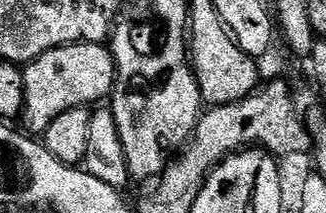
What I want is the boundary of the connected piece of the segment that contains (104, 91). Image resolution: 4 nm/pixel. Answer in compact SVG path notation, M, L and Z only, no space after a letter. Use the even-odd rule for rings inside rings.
M72 43L51 49L31 62L24 64L25 73L25 110L23 120L33 133L43 133L59 113L67 113L67 109L79 107L92 108L112 96L117 87L117 59L112 50L108 51L105 43Z

